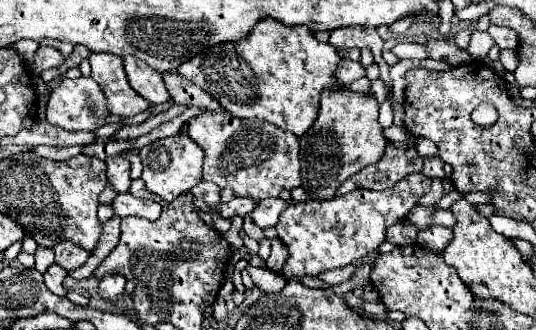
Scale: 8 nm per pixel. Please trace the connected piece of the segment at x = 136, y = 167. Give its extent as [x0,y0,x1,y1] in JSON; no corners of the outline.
[126,150,142,179]

